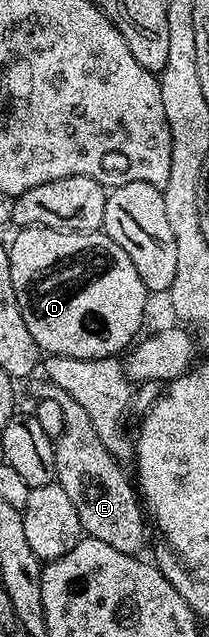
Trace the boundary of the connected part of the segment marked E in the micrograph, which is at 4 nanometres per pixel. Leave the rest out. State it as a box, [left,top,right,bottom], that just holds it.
[28,377,147,556]

